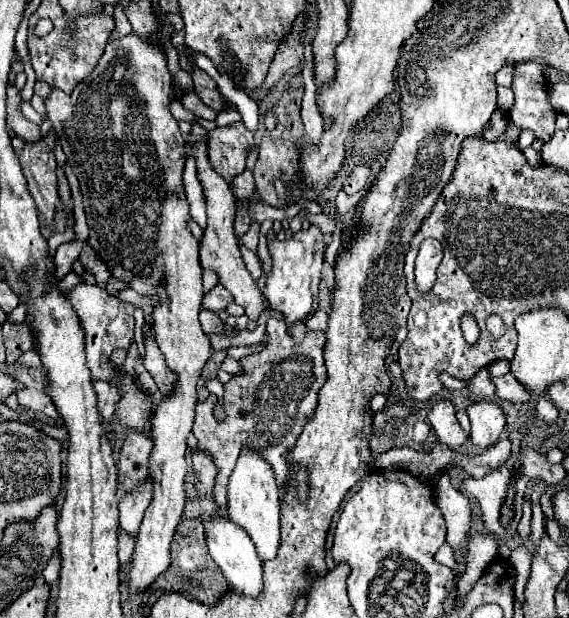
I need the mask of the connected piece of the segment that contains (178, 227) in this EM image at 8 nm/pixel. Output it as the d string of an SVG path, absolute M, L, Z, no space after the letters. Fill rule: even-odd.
M128 33L120 39L114 39L106 45L102 57L98 59L98 65L96 69L70 93L62 93L62 91L52 91L50 97L44 101L46 103L46 111L48 111L48 119L52 121L54 125L54 131L64 147L64 153L66 153L66 159L68 163L72 165L78 181L80 181L80 191L82 191L82 199L84 199L84 211L86 211L86 219L88 219L88 227L90 227L90 247L96 249L102 259L112 265L112 277L118 277L118 279L124 279L124 281L130 281L132 289L138 291L140 295L158 295L160 297L160 305L154 309L152 317L154 317L154 337L156 337L156 343L160 347L160 351L164 353L166 357L166 363L172 371L176 371L178 375L178 383L176 383L176 389L170 397L162 399L162 403L154 409L154 415L152 415L152 435L154 435L154 449L152 449L152 455L150 455L150 475L154 477L154 497L152 497L152 503L148 505L146 513L144 513L144 519L140 523L140 531L136 535L136 545L134 545L134 553L132 553L132 565L130 565L130 571L128 571L128 577L126 577L126 583L128 583L128 595L134 597L134 595L142 595L146 593L146 589L156 581L156 577L160 573L164 573L170 565L170 543L172 543L172 535L176 531L176 525L180 523L182 519L182 511L184 511L184 505L186 505L186 495L184 495L184 477L186 477L186 435L192 431L192 423L194 423L194 407L196 407L196 381L200 379L200 371L204 367L204 363L208 361L208 357L212 355L212 347L210 347L210 341L206 337L206 333L200 329L200 323L198 323L198 311L202 309L202 297L204 297L204 291L202 291L202 267L200 267L200 261L198 261L198 241L192 237L190 229L188 229L188 201L186 201L186 195L182 193L182 169L184 169L184 161L186 161L186 141L178 129L178 123L176 119L172 117L168 105L172 101L172 77L170 77L170 71L166 67L166 51L162 47L162 43L148 43L146 39L142 39L138 33ZM164 279L166 285L164 287L158 287L158 281Z

